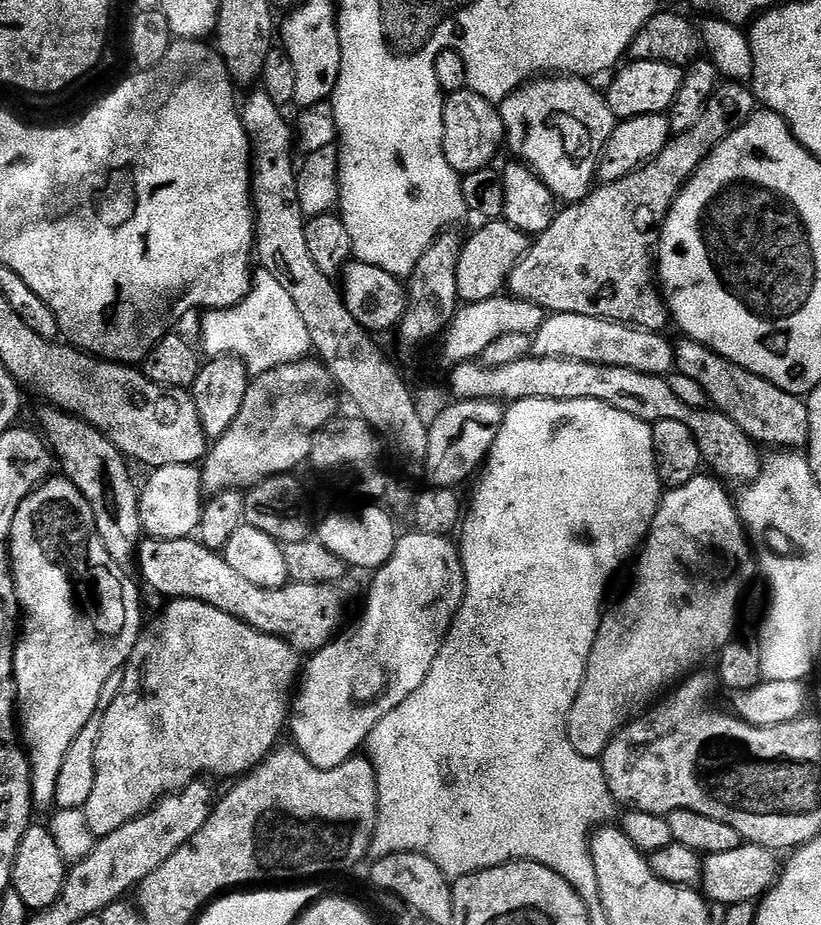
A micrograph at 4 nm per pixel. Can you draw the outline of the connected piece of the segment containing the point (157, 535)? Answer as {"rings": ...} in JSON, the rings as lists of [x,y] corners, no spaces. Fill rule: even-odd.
{"rings":[[[171,464],[155,469],[140,493],[140,527],[153,540],[186,540],[195,533],[204,509],[200,468],[191,464]]]}

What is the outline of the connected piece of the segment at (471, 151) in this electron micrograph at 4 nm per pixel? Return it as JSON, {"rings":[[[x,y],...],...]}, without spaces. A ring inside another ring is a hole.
{"rings":[[[471,90],[453,92],[444,102],[444,133],[442,146],[446,162],[455,172],[467,174],[489,167],[493,163],[496,151],[502,148],[504,123],[500,109],[493,101],[482,98]]]}

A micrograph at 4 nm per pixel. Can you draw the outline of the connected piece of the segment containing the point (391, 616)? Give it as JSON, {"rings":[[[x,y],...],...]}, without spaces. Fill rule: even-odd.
{"rings":[[[408,530],[408,533],[401,535],[394,546],[394,554],[383,564],[381,568],[375,569],[371,573],[372,581],[368,584],[368,593],[364,596],[364,609],[360,612],[360,617],[343,631],[332,637],[327,644],[317,648],[315,652],[307,657],[308,660],[302,664],[302,671],[298,676],[298,687],[294,692],[294,699],[290,704],[290,732],[292,728],[292,736],[296,751],[303,754],[310,762],[310,766],[314,766],[318,770],[334,770],[334,766],[342,766],[348,760],[353,759],[357,755],[356,752],[365,747],[368,736],[374,730],[374,726],[382,718],[386,718],[386,714],[390,714],[390,710],[394,710],[407,698],[413,689],[422,679],[422,673],[430,662],[430,649],[432,644],[432,623],[436,620],[436,603],[444,596],[444,591],[448,588],[448,579],[452,576],[452,564],[454,560],[454,544],[448,536],[435,536],[434,534],[422,534],[415,530]]]}

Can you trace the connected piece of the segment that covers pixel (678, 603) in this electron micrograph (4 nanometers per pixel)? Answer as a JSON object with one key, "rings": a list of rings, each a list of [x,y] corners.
{"rings":[[[697,474],[693,480],[686,482],[686,486],[681,488],[667,489],[661,495],[660,505],[654,514],[651,524],[648,526],[646,535],[638,548],[636,560],[636,573],[632,576],[632,589],[624,596],[621,604],[616,604],[604,616],[604,621],[600,624],[600,629],[596,632],[596,641],[586,652],[586,663],[584,666],[584,681],[576,695],[574,706],[568,715],[568,741],[570,746],[580,756],[585,756],[591,760],[603,757],[606,746],[612,740],[612,737],[629,724],[631,720],[641,715],[659,697],[667,693],[677,682],[683,681],[708,655],[719,653],[724,645],[733,643],[736,632],[736,619],[740,616],[740,599],[744,596],[744,567],[753,563],[753,550],[749,545],[749,538],[745,532],[744,524],[740,520],[740,514],[737,505],[728,497],[729,489],[721,481],[708,474]]]}

